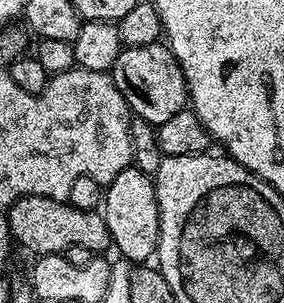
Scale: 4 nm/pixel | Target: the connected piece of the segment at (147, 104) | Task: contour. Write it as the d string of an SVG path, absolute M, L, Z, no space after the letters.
M157 42L133 48L121 47L110 75L114 86L122 90L122 98L126 98L133 117L150 122L153 126L174 118L174 114L178 114L189 103L182 66L178 58L174 58L167 43Z

